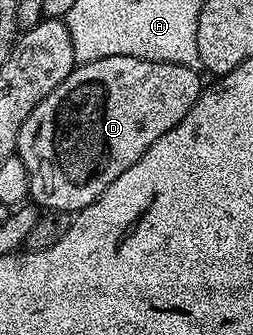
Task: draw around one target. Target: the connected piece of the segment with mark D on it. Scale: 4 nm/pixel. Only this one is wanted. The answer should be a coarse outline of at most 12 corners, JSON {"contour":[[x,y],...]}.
{"contour":[[75,67],[20,127],[46,211],[87,209],[202,94],[199,70]]}

